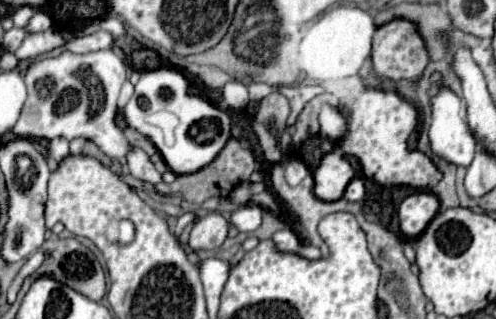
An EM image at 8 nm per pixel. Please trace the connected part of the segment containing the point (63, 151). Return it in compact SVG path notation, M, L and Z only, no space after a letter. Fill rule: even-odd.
M55 137L50 140L48 152L53 154L53 157L59 159L65 159L69 155L69 141L63 139L63 137Z

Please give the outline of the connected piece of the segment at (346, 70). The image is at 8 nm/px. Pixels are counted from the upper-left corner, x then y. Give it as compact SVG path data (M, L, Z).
M339 5L329 9L303 37L299 47L299 67L311 81L331 81L357 75L365 59L371 55L371 37L375 23L371 15L355 5Z

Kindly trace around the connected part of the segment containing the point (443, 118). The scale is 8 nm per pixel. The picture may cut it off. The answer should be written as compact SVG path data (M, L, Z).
M433 75L433 85L429 89L431 99L433 99L433 123L429 129L429 141L431 141L431 149L433 153L437 153L439 157L455 163L455 165L463 165L469 167L473 157L475 157L475 149L477 149L477 139L469 133L467 127L467 119L465 119L465 105L461 101L461 97L457 97L451 89L441 89L439 83L439 75Z

